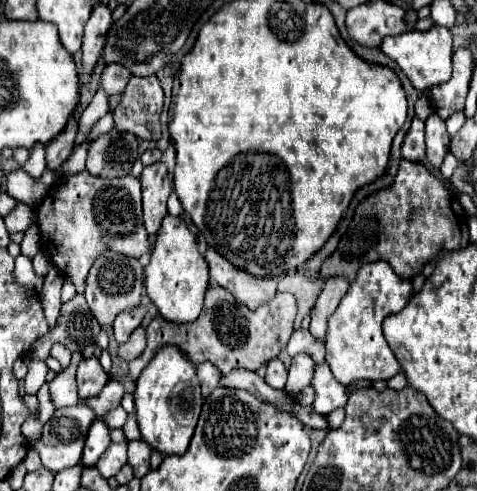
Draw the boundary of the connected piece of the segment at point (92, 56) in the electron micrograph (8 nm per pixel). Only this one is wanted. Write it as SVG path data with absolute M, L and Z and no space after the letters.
M97 5L91 13L91 19L85 25L85 35L83 35L83 79L91 75L97 59L101 57L101 49L105 43L105 33L111 25L111 9L107 5Z

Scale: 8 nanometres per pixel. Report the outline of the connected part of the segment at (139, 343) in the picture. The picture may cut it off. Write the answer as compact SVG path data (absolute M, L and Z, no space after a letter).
M137 327L137 329L131 333L129 341L123 343L123 345L119 345L117 355L119 355L119 359L123 359L123 361L131 361L131 359L139 357L139 355L143 353L143 349L145 349L145 329L143 329L143 327Z

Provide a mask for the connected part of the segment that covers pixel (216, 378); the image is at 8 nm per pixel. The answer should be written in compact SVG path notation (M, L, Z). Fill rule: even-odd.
M205 361L203 365L197 365L197 375L201 381L201 389L203 389L203 397L207 397L213 389L219 387L221 383L221 373L217 369L217 365L211 365L209 361Z

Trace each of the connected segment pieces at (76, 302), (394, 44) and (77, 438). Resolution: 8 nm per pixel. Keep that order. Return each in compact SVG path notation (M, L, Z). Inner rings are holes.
M75 295L71 301L63 303L59 321L49 333L55 335L55 341L63 343L71 353L75 353L87 345L93 345L99 331L101 325L95 321L95 317L91 317L85 297Z
M431 27L427 31L405 31L399 35L385 37L381 49L387 57L391 57L409 77L417 91L429 89L433 85L445 83L451 77L451 53L453 53L453 37L447 27Z
M79 403L75 407L57 409L53 413L53 417L43 425L41 437L37 441L33 441L33 447L39 453L43 467L53 473L59 473L61 469L77 465L81 461L83 443L85 443L85 437L87 437L87 431L89 431L89 425L93 423L93 419L95 419L95 413L83 403Z

